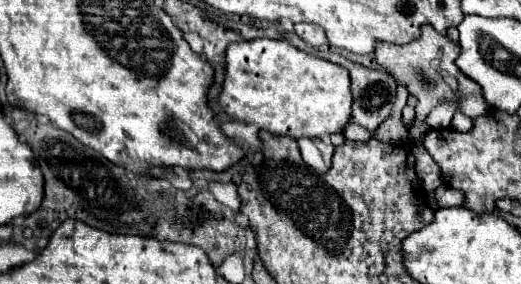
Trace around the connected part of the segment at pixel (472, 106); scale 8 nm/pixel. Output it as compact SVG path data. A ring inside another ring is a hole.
M422 25L420 29L420 37L406 43L406 45L394 45L394 43L380 43L374 47L374 59L376 63L386 69L396 81L398 85L404 85L408 89L410 95L414 95L418 99L416 103L416 125L410 129L410 147L412 147L412 155L416 159L416 175L422 183L422 187L426 191L434 191L436 187L444 185L442 177L440 177L440 169L436 169L436 165L432 163L430 155L424 155L424 145L422 145L422 137L430 131L430 127L426 125L426 117L428 113L438 107L440 103L456 103L458 111L464 113L470 119L480 117L482 113L488 111L484 93L480 89L480 85L476 85L472 79L464 77L462 71L458 71L456 67L456 59L460 55L460 45L452 43L446 35L438 33L432 25Z

